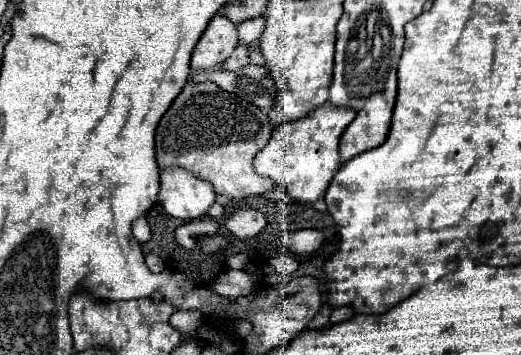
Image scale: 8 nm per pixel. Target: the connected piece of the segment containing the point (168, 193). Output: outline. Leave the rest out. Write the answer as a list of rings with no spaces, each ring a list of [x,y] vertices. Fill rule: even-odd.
[[[165,170],[161,176],[159,202],[167,214],[183,222],[199,220],[207,216],[211,204],[215,204],[215,190],[209,182],[193,178],[185,170]]]

